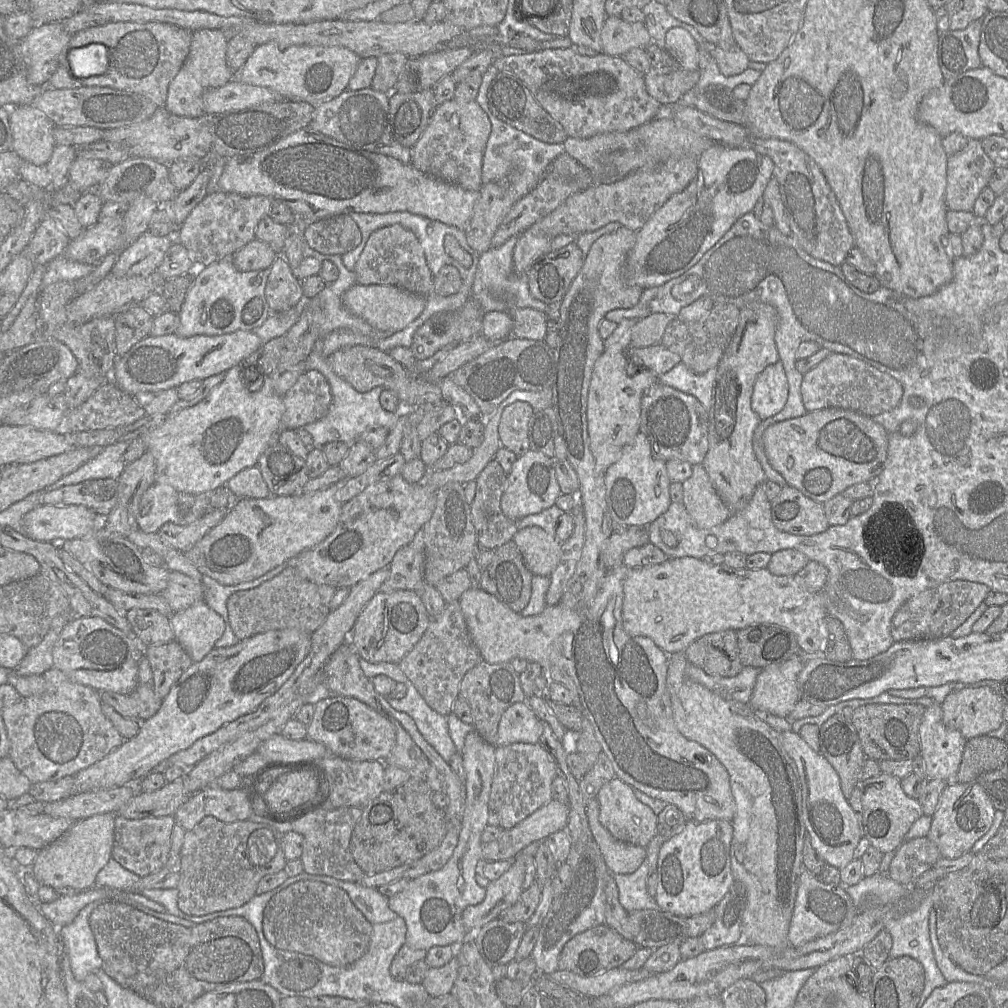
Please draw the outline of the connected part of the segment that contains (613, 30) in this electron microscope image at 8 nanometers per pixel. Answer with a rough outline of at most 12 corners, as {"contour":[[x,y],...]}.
{"contour":[[607,16],[602,52],[623,56],[652,38],[644,22]]}

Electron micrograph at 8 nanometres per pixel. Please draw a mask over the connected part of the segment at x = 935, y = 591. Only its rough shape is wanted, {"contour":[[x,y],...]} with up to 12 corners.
{"contour":[[955,580],[892,618],[894,642],[950,636],[990,588]]}

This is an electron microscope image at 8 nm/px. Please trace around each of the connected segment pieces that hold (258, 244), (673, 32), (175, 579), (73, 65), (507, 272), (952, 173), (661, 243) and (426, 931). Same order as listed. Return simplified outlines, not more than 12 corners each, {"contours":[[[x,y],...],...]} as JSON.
{"contours":[[[254,238],[231,258],[239,271],[269,269],[278,254]],[[685,29],[668,30],[663,49],[680,68],[699,70],[699,45]],[[170,571],[160,594],[173,613],[204,598],[202,584]],[[91,43],[68,53],[77,78],[103,74],[108,49]],[[517,237],[480,255],[471,297],[485,313],[533,308],[558,323],[560,304],[514,272]],[[981,140],[950,155],[948,209],[972,211],[995,167]],[[715,143],[636,232],[629,286],[665,284],[752,212],[774,163]],[[476,731],[461,753],[466,802],[443,868],[388,899],[405,944],[428,951],[468,938],[462,913],[486,888],[495,749]]]}

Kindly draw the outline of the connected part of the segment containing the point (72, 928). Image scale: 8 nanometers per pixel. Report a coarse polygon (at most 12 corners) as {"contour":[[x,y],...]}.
{"contour":[[101,900],[58,928],[75,979],[102,967],[89,924]]}

